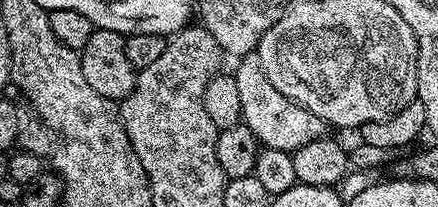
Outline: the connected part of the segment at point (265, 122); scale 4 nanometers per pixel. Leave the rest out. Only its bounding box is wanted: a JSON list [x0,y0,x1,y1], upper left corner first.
[233,52,328,154]

